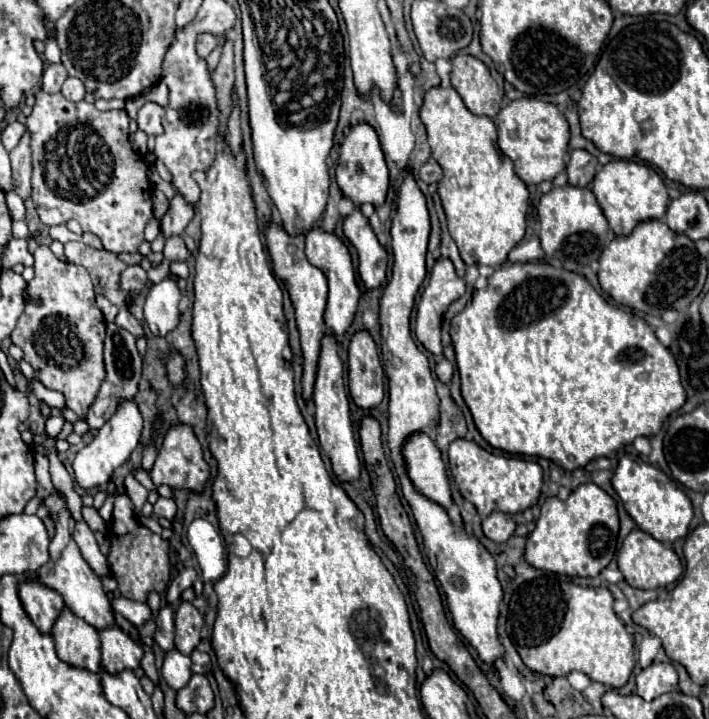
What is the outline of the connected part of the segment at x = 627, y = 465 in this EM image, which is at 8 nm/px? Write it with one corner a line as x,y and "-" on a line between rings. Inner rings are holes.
623,456
613,474
613,488
619,494
625,510
631,514
635,524
651,534
659,542
675,542
677,538
687,536
689,524
693,520
693,504
687,494
659,468
653,468
649,462

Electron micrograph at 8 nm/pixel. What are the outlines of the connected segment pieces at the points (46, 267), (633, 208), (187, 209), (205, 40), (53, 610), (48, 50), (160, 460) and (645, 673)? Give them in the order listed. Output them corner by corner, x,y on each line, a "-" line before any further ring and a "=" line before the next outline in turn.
39,246
33,256
35,278
27,284
27,292
31,298
41,300
41,306
35,302
25,306
11,340
23,350
25,360
33,366
37,380
51,390
61,390
65,394
67,408
85,418
101,382
105,380
105,318
95,304
93,284
83,266
57,260
49,246
=
613,160
605,164
593,184
591,184
593,194
597,196
597,202
611,226
611,230
617,236
627,236
633,232
633,228
643,222
657,218
661,220
665,216
665,210
669,206
669,194
663,178
657,174
655,168
643,162
631,162
631,160
=
177,192
169,204
167,214
161,218
161,230
165,232
165,236
183,234
193,214
195,214
195,206
187,204
187,200
183,200
183,196
179,196
=
201,34
201,36
197,38
197,52
199,52
199,56
203,56
203,58
207,58
215,46
217,46
217,38
211,36
211,34
=
37,574
25,578
19,584
19,596
21,596
21,602
23,602
29,618
35,622
35,626
41,632
51,632
55,618
65,608
63,596
57,590
41,584
37,580
=
47,36
45,38
45,58
49,62
61,62
61,52
59,52
59,46
57,46
57,40
55,36
=
175,424
167,430
163,444
157,450
157,460
155,460
155,466
149,472
149,476
155,486
167,484
175,490
187,490
187,492
197,492
197,494
201,494
205,490
205,484
209,480
209,464
203,458
203,448
191,426
=
651,664
637,674
637,694
643,700
653,700
665,692
677,690
677,670
673,664

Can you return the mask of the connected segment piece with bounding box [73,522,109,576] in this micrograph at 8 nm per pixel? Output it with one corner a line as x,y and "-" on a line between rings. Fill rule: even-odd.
77,522
75,526
75,532
73,532
73,538
83,554
83,558
87,560
87,564
91,566
91,570
99,576
105,576
109,574
109,566
107,566
107,558
101,554
99,550
99,544
93,536
93,532
89,530
89,526
85,522

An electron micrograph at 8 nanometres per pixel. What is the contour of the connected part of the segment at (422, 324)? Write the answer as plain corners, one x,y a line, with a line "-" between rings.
439,258
431,270
429,286
421,294
417,306
417,326
415,336
431,352
441,354
441,318
451,302
465,294
465,282
457,276
453,262
449,258

